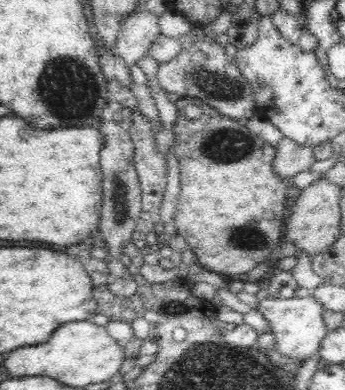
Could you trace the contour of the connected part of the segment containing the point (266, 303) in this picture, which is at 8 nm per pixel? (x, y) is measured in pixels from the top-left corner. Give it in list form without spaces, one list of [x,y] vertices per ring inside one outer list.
[[[311,295],[289,297],[289,299],[268,296],[258,301],[257,307],[253,309],[265,316],[271,332],[274,333],[275,344],[277,344],[273,350],[285,357],[300,361],[311,358],[311,355],[318,351],[321,340],[328,332],[322,316],[324,307]]]

